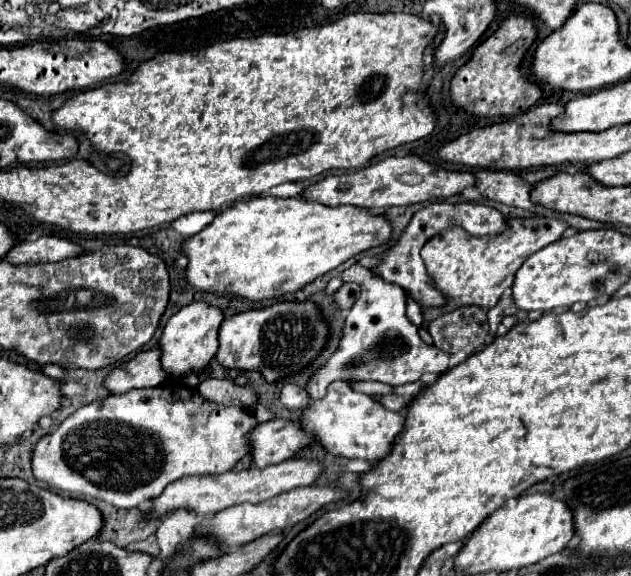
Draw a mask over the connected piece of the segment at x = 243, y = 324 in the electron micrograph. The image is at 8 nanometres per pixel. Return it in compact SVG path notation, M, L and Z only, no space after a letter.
M282 301L266 309L252 309L226 317L220 325L220 349L216 361L226 369L260 369L266 381L278 381L306 367L324 347L326 337L328 327L312 301Z

